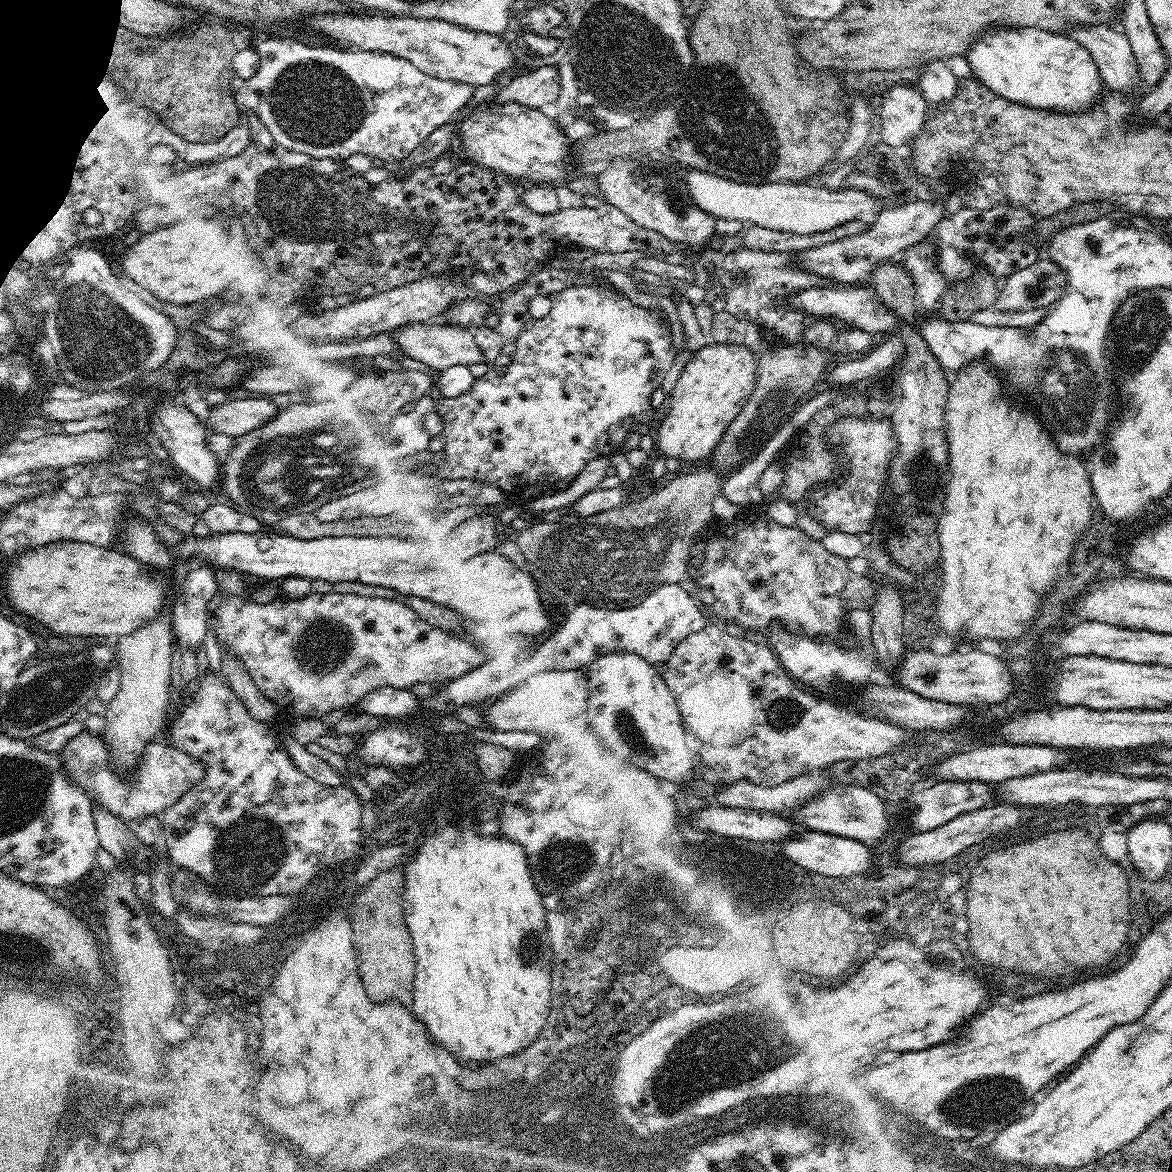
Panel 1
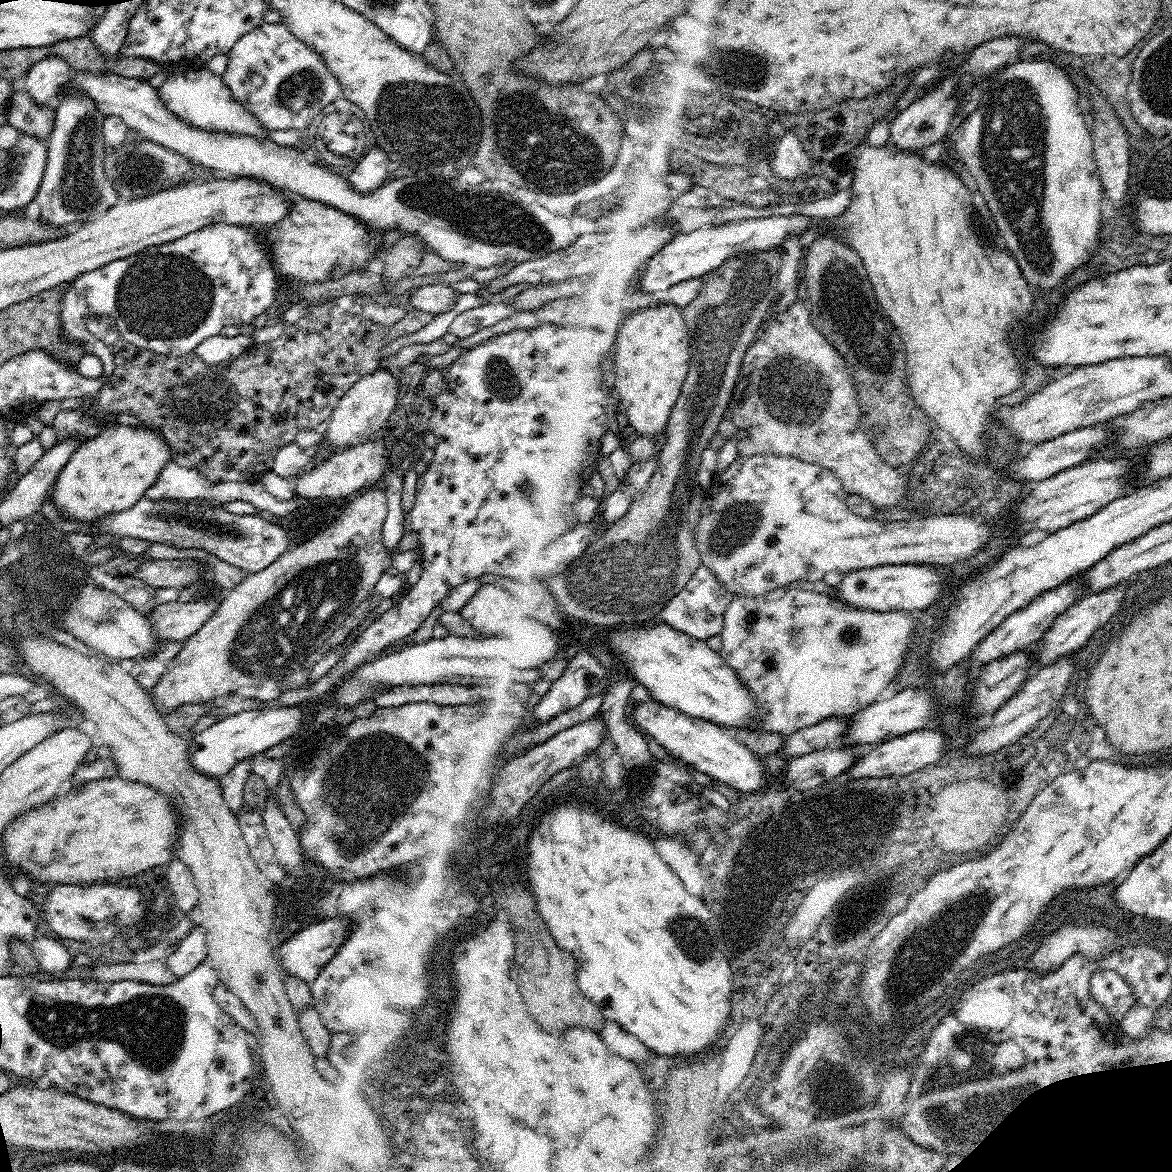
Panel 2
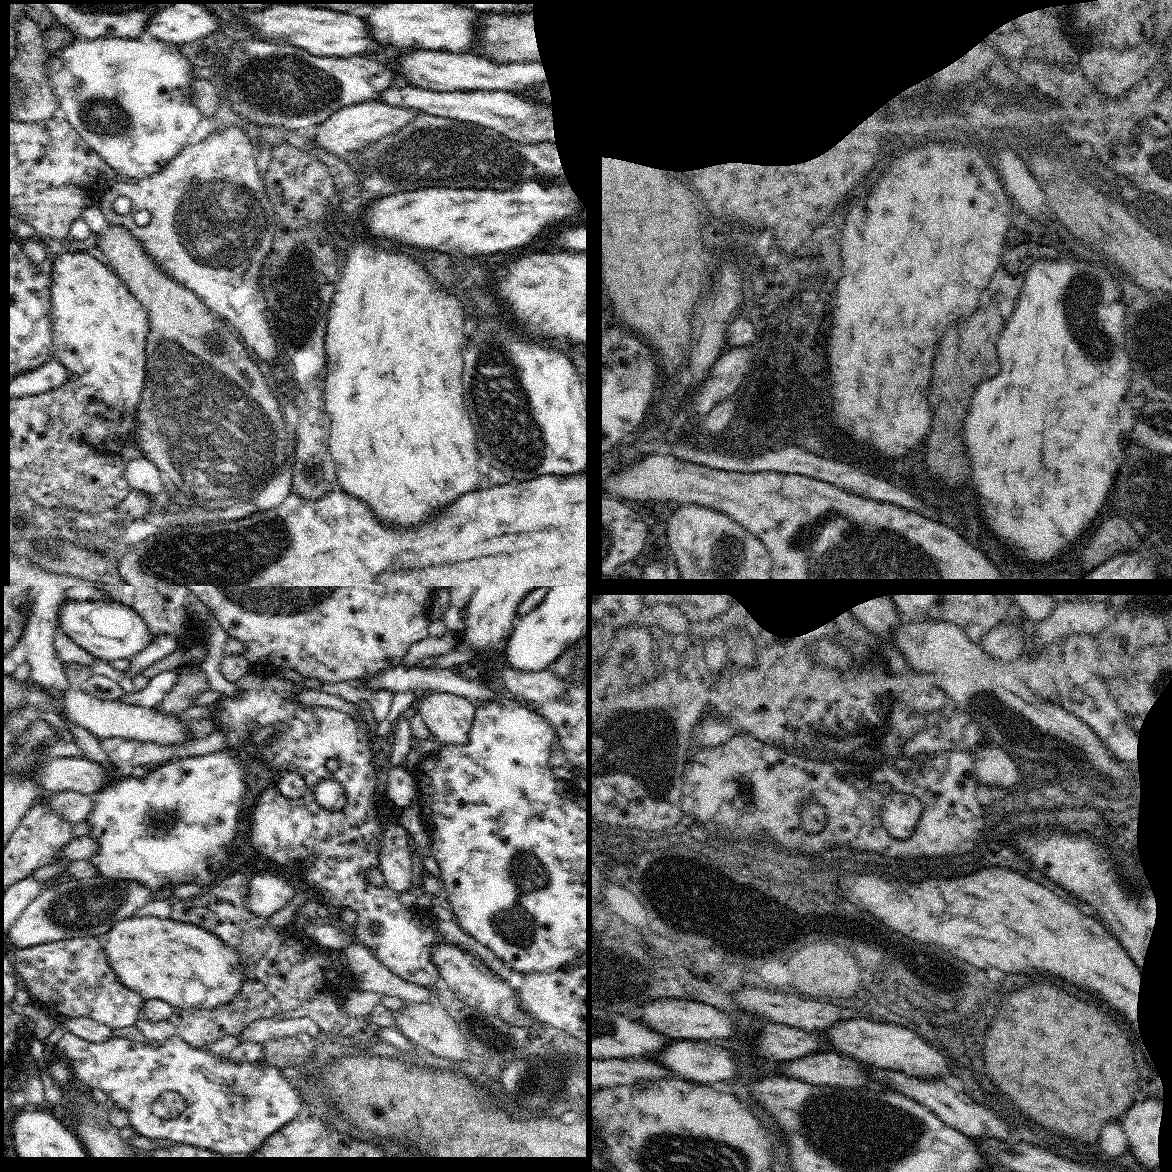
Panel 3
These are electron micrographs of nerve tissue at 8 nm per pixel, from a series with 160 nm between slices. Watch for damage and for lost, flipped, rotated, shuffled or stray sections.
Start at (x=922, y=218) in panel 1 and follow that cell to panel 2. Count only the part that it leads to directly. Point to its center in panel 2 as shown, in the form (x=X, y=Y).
(x=523, y=408)

